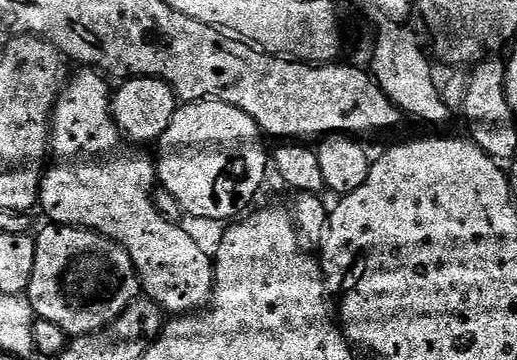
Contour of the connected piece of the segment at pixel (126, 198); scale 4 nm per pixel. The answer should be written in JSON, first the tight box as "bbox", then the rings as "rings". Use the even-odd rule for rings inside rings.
{"bbox":[39,71,215,315],"rings":[[[77,71],[77,73],[68,78],[67,84],[62,92],[61,100],[53,109],[53,120],[51,122],[51,164],[46,168],[41,178],[41,192],[39,194],[39,209],[49,216],[48,220],[54,225],[76,225],[79,229],[90,229],[96,233],[102,233],[107,239],[119,243],[131,255],[131,263],[137,268],[137,275],[141,278],[141,287],[144,296],[156,305],[161,306],[162,310],[169,315],[192,315],[198,311],[204,310],[210,304],[213,296],[213,278],[215,276],[215,261],[212,256],[205,254],[205,249],[188,233],[182,226],[175,221],[169,221],[160,211],[154,201],[155,190],[158,188],[157,166],[154,158],[144,153],[144,148],[130,143],[123,136],[117,127],[117,120],[113,118],[111,108],[111,85],[100,72],[97,71]]]}

